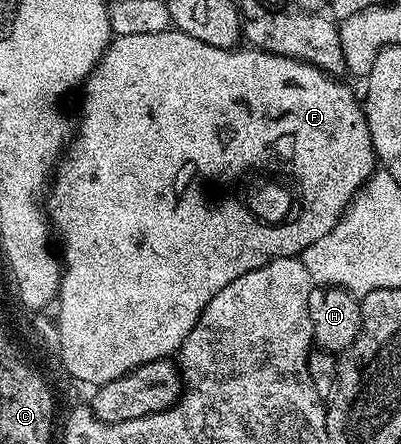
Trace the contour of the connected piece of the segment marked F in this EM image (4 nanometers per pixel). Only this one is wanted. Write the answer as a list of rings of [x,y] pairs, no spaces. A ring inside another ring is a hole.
[[[171,28],[164,32],[140,32],[136,36],[114,36],[111,37],[110,43],[106,46],[106,51],[103,52],[101,60],[98,61],[98,65],[86,77],[84,89],[81,91],[81,94],[82,119],[79,120],[78,126],[76,122],[76,133],[61,155],[60,161],[57,163],[56,171],[52,176],[52,185],[49,187],[48,197],[45,199],[44,206],[48,211],[48,221],[53,233],[56,235],[57,241],[58,238],[62,241],[60,258],[64,263],[61,289],[59,289],[56,299],[56,307],[58,306],[58,314],[56,313],[56,325],[58,328],[56,349],[62,353],[62,362],[70,369],[71,376],[79,378],[82,382],[101,384],[116,380],[117,377],[124,376],[130,370],[136,369],[137,366],[143,365],[145,362],[165,359],[167,356],[173,355],[173,350],[182,341],[187,341],[190,338],[190,330],[196,328],[196,324],[202,315],[202,309],[209,304],[212,296],[216,296],[216,292],[220,292],[228,284],[232,284],[232,280],[240,280],[240,276],[244,276],[244,272],[252,272],[272,260],[296,258],[305,255],[309,246],[316,244],[316,240],[320,240],[320,236],[328,236],[328,232],[332,232],[332,228],[341,220],[342,213],[346,211],[350,201],[358,193],[358,189],[370,179],[370,175],[376,169],[372,136],[368,132],[366,111],[363,103],[360,101],[359,95],[357,98],[342,83],[342,80],[339,80],[337,77],[326,74],[322,70],[317,70],[312,64],[301,62],[288,56],[276,56],[275,54],[269,54],[268,52],[253,48],[235,48],[233,50],[212,48],[212,44],[204,44],[204,40],[196,40],[196,36],[188,36],[184,31],[177,28]]]

